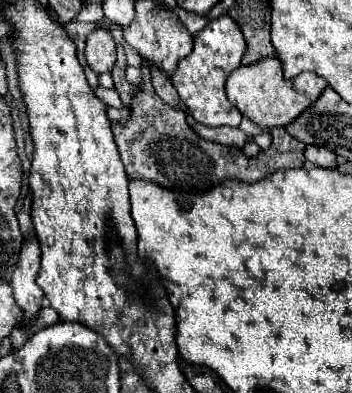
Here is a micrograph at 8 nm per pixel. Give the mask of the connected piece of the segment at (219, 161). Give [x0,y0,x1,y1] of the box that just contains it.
[112,63,306,193]

